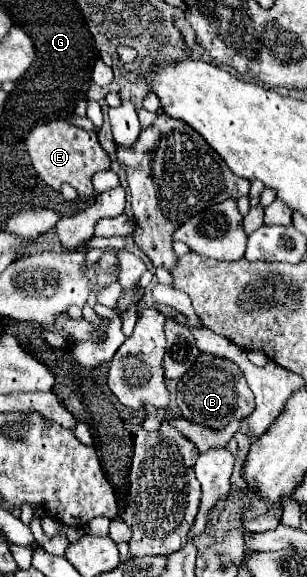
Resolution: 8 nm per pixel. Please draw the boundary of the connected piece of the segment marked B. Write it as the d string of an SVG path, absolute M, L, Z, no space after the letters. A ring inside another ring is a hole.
M200 353L196 357L194 367L182 375L178 381L178 407L184 415L184 419L190 419L200 425L208 425L212 429L220 429L228 425L234 419L244 419L248 417L256 407L254 395L244 379L244 373L236 363L224 357L216 357L212 353Z

